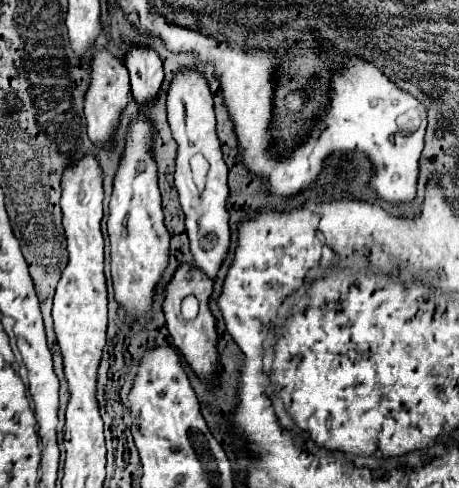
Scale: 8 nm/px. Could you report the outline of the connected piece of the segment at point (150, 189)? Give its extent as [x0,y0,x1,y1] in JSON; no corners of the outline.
[107,113,169,319]

